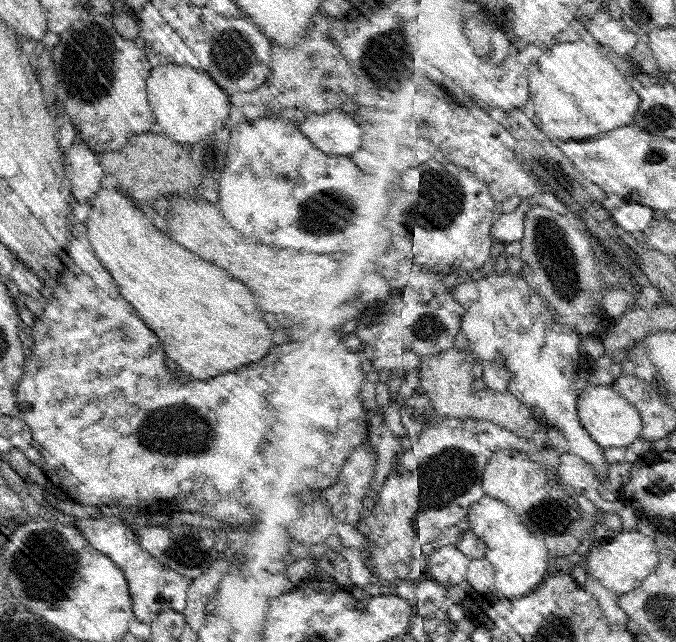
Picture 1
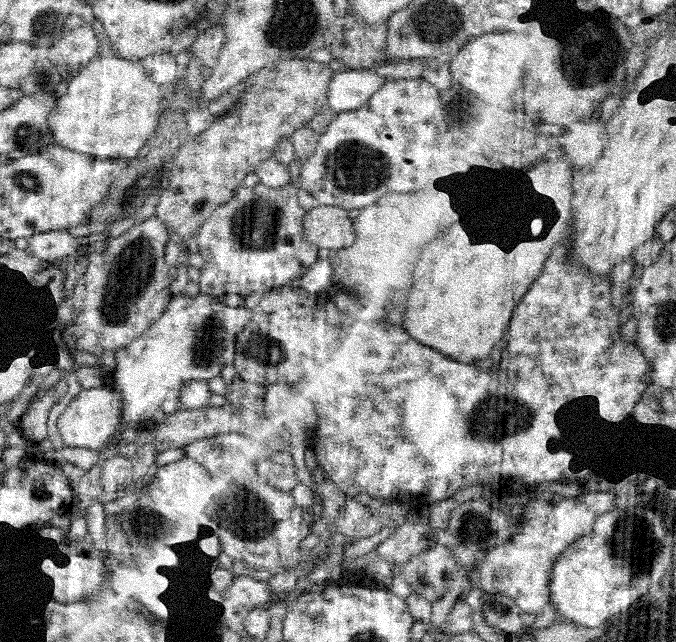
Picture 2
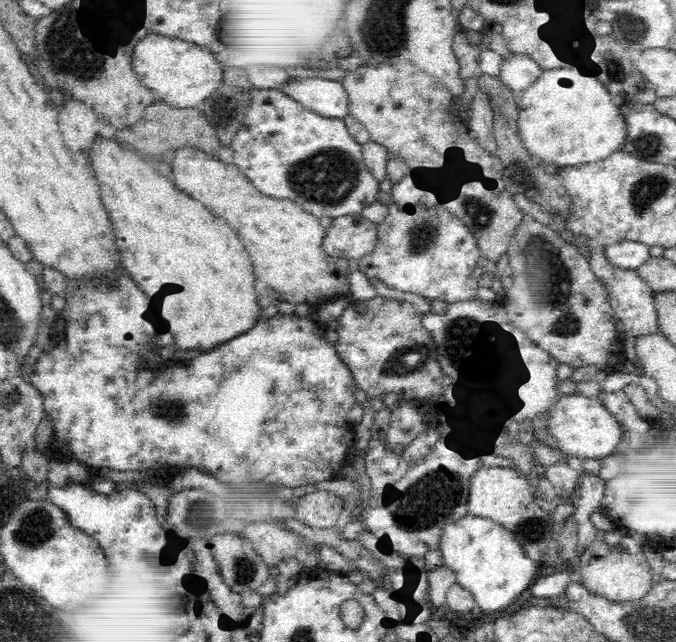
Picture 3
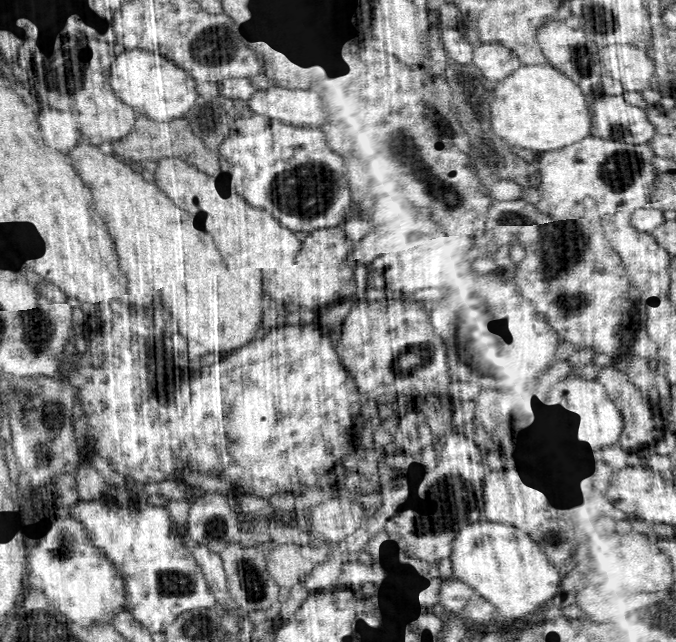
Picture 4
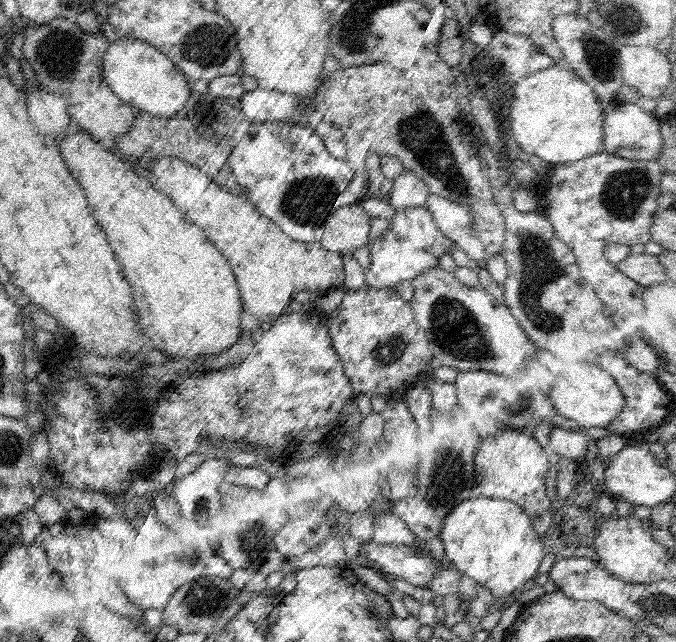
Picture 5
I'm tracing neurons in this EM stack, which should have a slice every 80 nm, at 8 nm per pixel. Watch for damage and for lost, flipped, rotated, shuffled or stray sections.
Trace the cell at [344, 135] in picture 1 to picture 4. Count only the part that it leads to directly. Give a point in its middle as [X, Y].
[302, 108]

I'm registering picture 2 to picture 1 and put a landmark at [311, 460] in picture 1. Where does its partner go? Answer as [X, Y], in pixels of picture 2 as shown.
[362, 472]

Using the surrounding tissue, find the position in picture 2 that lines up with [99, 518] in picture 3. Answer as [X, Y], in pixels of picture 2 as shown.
[570, 526]

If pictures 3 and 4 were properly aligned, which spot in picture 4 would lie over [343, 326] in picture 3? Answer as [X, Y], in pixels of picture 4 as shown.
[352, 329]

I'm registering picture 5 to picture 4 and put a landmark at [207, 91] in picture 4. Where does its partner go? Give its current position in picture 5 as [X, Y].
[206, 89]

